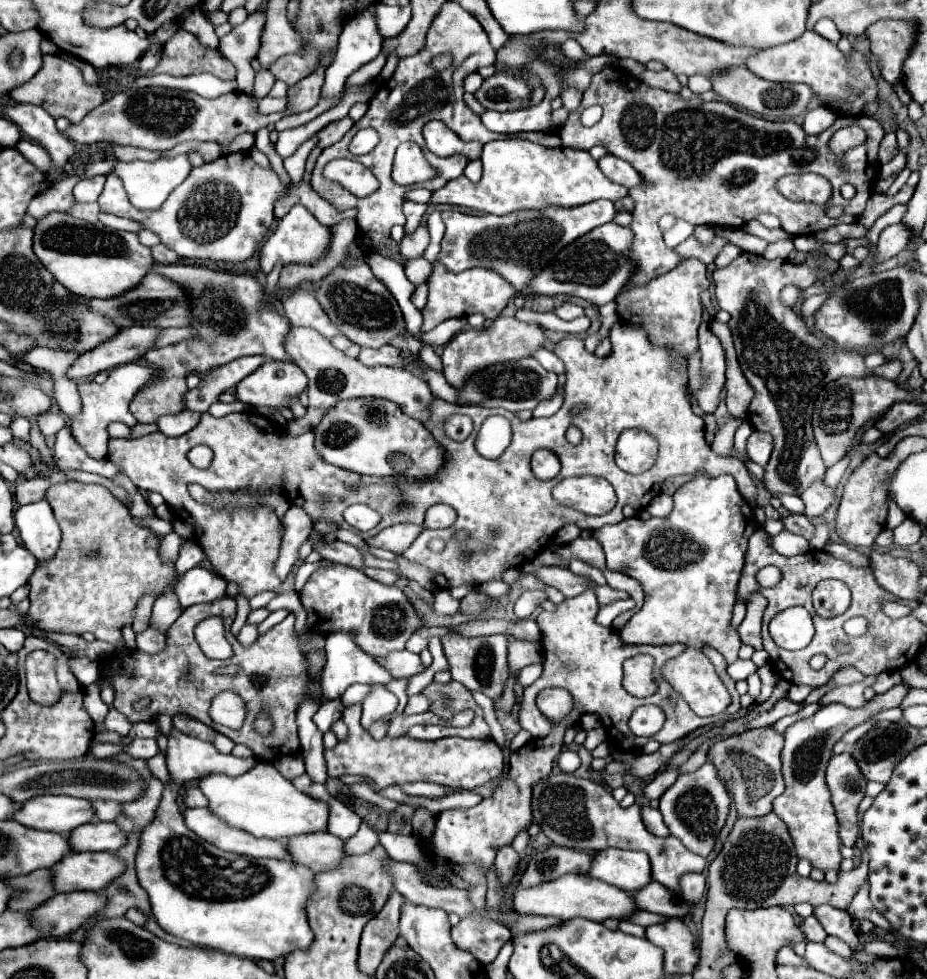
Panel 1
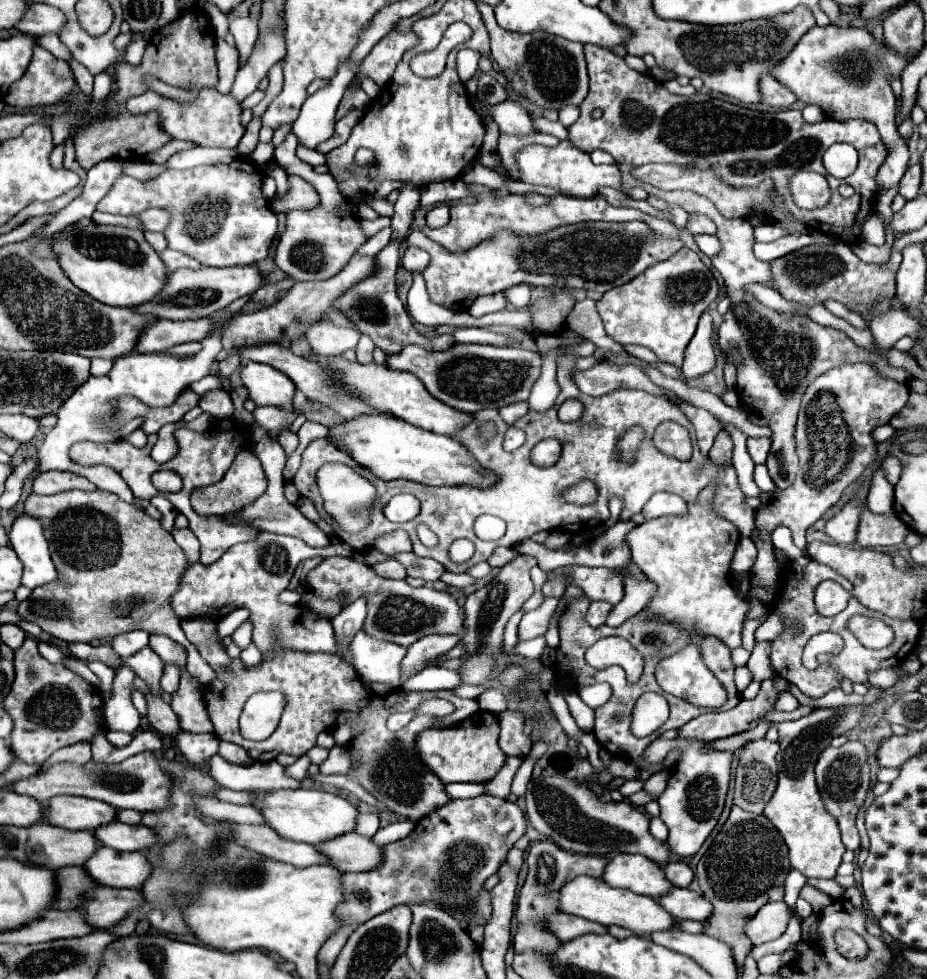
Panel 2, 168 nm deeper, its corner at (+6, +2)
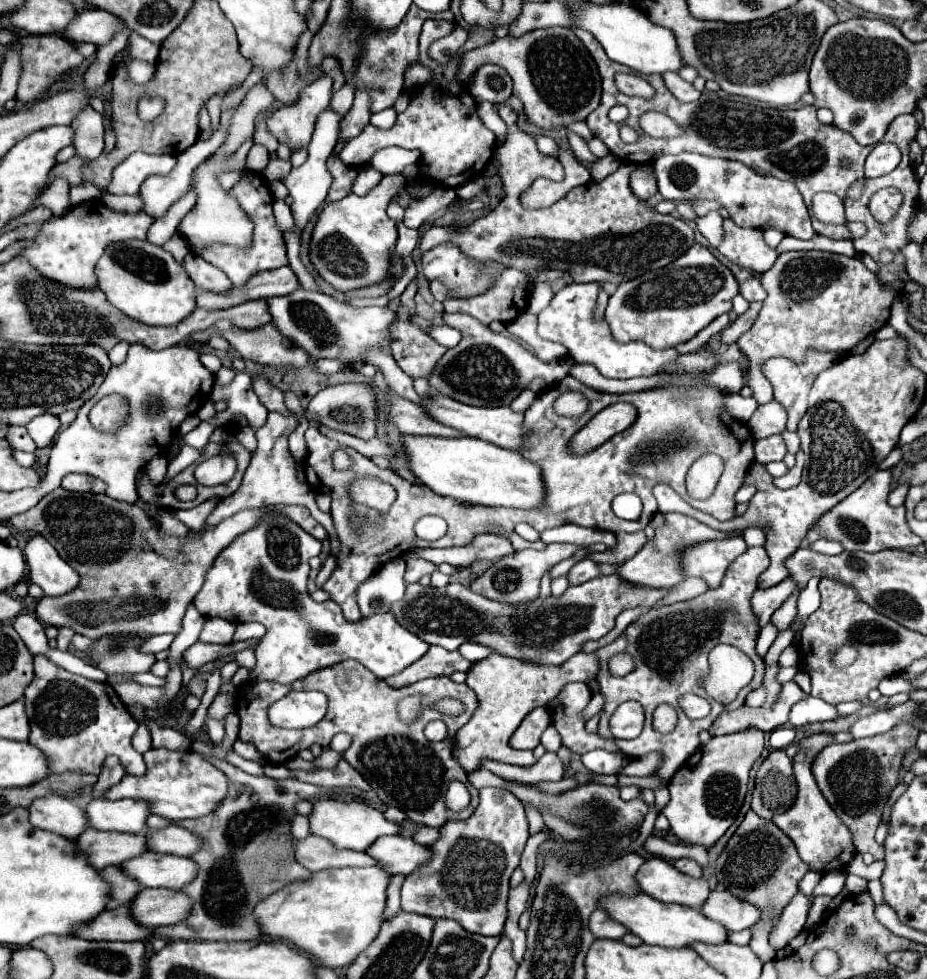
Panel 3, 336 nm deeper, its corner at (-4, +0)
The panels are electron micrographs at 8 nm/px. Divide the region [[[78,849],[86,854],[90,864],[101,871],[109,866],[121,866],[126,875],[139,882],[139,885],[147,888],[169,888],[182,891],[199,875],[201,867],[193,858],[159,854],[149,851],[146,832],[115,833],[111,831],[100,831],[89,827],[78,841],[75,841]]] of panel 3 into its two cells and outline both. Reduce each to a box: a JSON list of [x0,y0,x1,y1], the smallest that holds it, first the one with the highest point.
[[75,827,149,871],[121,851,201,891]]

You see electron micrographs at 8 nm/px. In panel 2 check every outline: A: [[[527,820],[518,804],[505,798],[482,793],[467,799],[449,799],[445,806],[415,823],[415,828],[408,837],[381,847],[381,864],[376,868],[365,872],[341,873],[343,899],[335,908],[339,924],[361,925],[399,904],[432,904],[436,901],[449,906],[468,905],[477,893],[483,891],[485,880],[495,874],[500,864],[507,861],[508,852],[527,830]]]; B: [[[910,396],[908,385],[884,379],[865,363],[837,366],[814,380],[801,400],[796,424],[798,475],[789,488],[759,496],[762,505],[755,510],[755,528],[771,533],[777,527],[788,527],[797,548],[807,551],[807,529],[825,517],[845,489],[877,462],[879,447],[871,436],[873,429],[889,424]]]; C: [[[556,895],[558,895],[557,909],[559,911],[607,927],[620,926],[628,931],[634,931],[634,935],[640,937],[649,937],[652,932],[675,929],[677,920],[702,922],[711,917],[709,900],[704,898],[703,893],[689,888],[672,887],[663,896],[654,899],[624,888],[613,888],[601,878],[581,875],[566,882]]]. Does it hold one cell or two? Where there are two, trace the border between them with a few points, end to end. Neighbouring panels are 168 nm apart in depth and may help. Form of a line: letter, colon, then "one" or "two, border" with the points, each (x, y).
A: one
B: one
C: two, border (656, 899), (655, 901), (676, 921)

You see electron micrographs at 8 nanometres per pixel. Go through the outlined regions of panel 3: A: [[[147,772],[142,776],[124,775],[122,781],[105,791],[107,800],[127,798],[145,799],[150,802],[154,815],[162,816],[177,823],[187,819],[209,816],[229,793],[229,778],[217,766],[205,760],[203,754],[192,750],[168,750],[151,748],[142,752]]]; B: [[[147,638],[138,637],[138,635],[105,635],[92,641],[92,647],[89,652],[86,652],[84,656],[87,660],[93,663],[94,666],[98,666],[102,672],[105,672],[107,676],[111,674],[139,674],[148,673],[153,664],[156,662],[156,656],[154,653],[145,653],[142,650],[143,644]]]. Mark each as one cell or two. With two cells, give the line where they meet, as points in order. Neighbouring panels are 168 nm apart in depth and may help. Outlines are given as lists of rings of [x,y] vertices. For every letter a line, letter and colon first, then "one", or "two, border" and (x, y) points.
A: one
B: one

